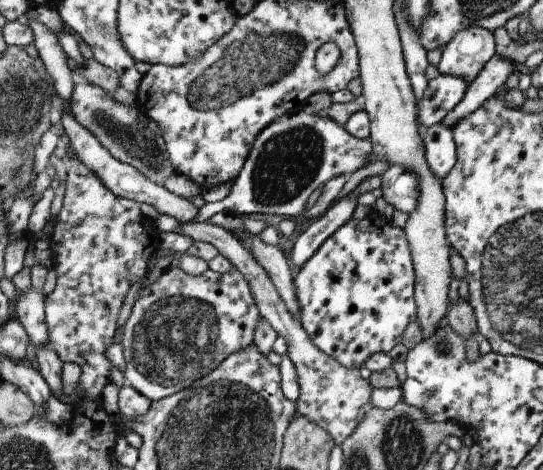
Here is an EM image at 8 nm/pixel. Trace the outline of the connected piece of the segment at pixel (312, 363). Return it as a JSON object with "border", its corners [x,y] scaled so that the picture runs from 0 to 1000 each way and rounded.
{"border":[[[383,470],[333,474],[322,496],[352,502],[359,515],[374,513],[392,521],[401,538],[416,547],[449,583],[451,594],[464,609],[464,621],[471,632],[483,677],[508,704],[510,715],[525,715],[532,728],[532,760],[547,779],[551,813],[554,813],[554,847],[545,857],[551,881],[602,915],[619,945],[630,949],[669,896],[672,881],[689,868],[683,855],[689,823],[681,809],[672,809],[661,796],[661,783],[632,779],[621,762],[604,757],[573,726],[556,687],[547,685],[543,672],[532,664],[510,609],[499,598],[495,579],[470,553],[470,545],[448,523],[433,500],[407,481],[385,477]]]}

